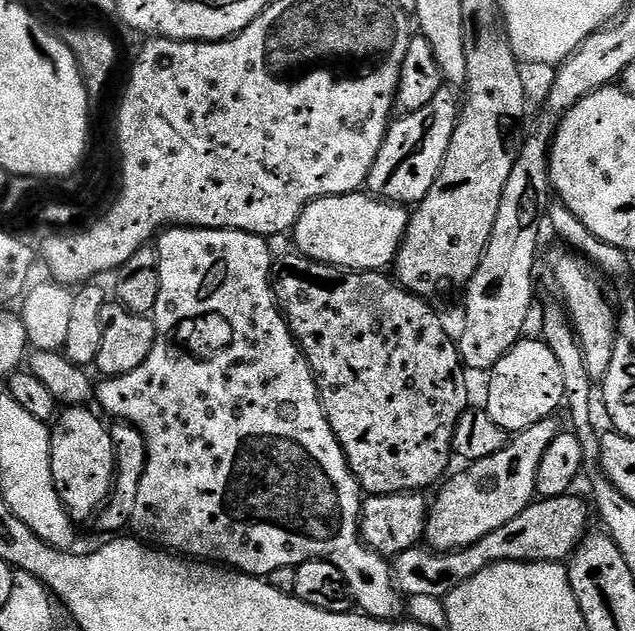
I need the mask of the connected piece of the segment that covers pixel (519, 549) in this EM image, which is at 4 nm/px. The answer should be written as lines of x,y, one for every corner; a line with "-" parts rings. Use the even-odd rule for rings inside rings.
567,494
562,497
540,498
533,501
509,523
504,524
495,532
490,532
482,540
470,544
465,550
437,553
431,548
417,548
395,555
390,569
397,591
401,595
409,594
410,597
416,598
412,600
442,600
447,594
454,592
454,588
458,588
458,584
466,584
466,580
470,580
470,576
482,572
482,568
486,568
490,564
499,562
564,562
571,559
581,539
587,534
588,520
592,518
591,505
585,499
583,501
574,495

